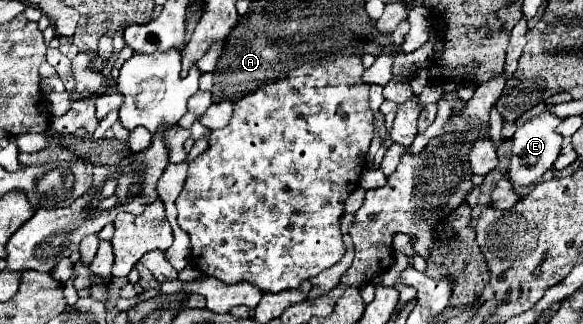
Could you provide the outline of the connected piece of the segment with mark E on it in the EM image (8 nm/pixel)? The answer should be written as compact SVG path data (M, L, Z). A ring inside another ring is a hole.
M544 112L540 116L534 116L532 120L524 122L522 126L518 126L516 134L512 136L512 156L510 156L510 166L508 166L508 180L514 188L522 188L522 186L530 186L536 184L536 180L552 168L554 160L560 154L560 144L562 144L562 136L556 132L556 126L562 120L552 116L550 112Z

